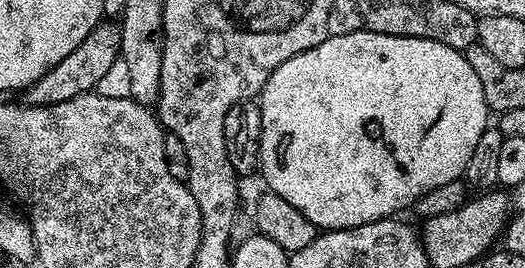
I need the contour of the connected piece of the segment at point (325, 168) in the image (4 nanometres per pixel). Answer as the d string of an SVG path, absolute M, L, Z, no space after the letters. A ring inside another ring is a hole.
M356 31L348 35L327 36L316 47L280 63L268 79L260 94L262 111L262 134L260 135L260 174L266 180L265 188L288 199L300 215L304 215L319 230L351 229L364 223L376 223L386 217L394 217L401 209L409 210L420 198L428 195L435 187L444 187L444 183L459 180L472 159L472 151L480 135L488 128L486 121L492 116L492 110L484 99L484 87L480 87L480 78L468 63L465 52L453 49L439 41L423 37L397 37L383 33Z

